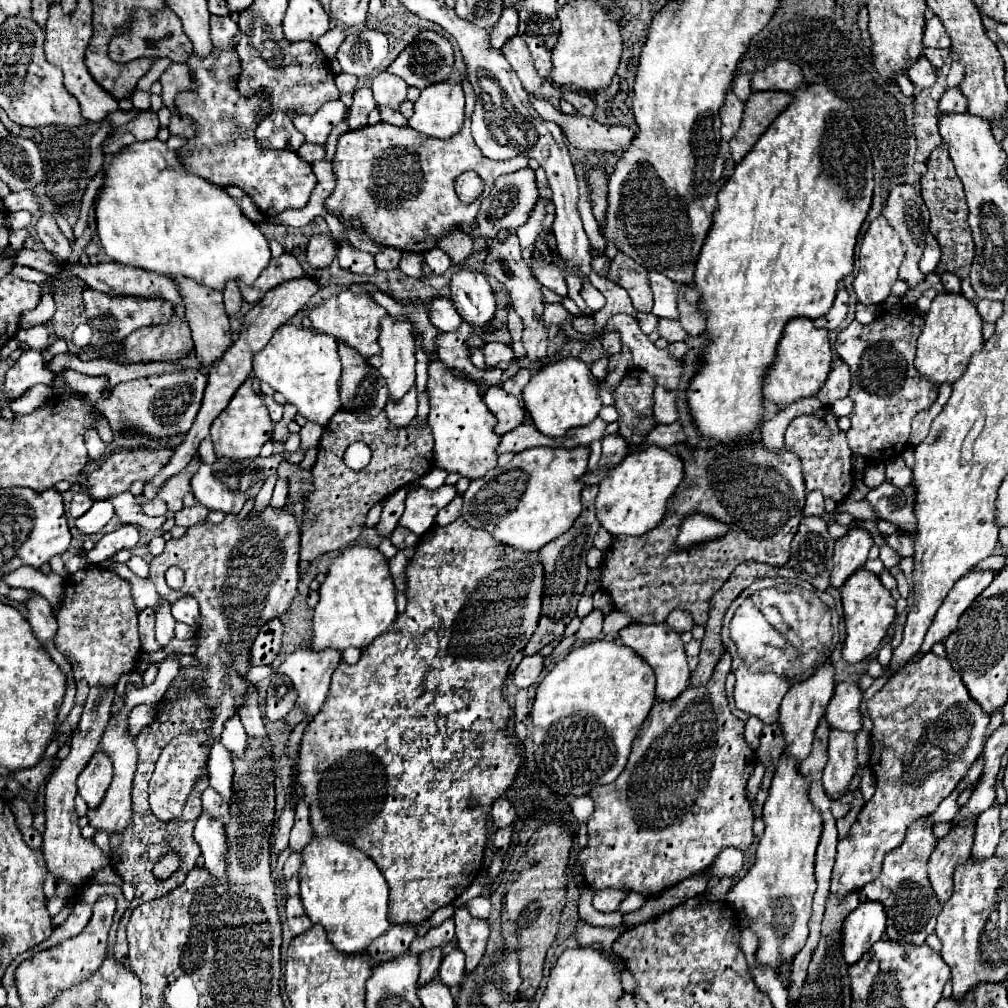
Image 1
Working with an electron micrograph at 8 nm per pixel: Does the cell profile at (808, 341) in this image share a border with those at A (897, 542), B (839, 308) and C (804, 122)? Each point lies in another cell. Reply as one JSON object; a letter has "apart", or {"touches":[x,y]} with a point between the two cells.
{"A":"apart","B":{"touches":[819,327]},"C":{"touches":[776,346]}}

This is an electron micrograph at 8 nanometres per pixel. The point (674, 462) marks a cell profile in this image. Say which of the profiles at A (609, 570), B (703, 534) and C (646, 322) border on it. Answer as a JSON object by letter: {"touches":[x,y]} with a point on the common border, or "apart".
{"A":{"touches":[667,502]},"B":"apart","C":"apart"}

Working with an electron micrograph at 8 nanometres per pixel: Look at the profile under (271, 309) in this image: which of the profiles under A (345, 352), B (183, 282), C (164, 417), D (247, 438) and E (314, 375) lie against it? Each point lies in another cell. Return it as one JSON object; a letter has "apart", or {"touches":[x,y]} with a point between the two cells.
{"A":"apart","B":{"touches":[219,357]},"C":{"touches":[201,400]},"D":{"touches":[224,408]},"E":{"touches":[267,343]}}

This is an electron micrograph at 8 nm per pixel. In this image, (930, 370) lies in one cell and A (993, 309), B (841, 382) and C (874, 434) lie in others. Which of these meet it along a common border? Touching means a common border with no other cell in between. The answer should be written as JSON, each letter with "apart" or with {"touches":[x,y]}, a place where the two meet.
{"A":{"touches":[979,313]},"B":"apart","C":{"touches":[915,357]}}

